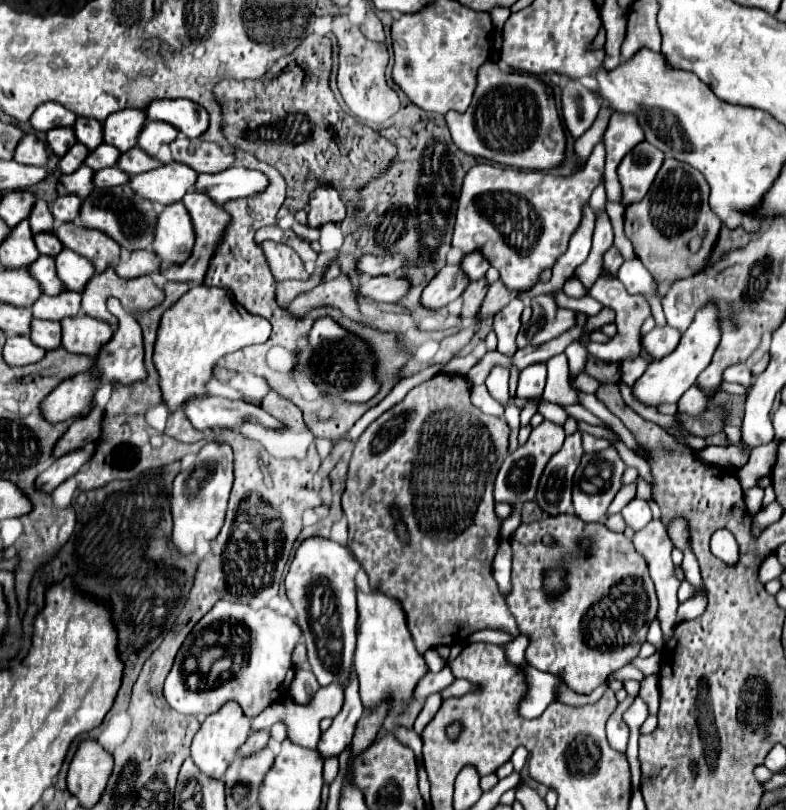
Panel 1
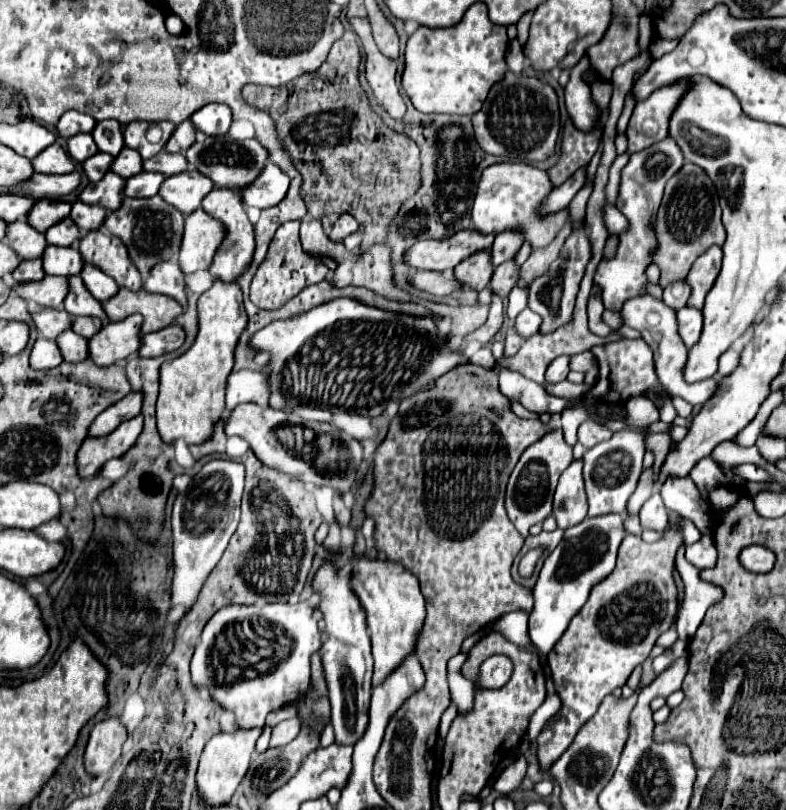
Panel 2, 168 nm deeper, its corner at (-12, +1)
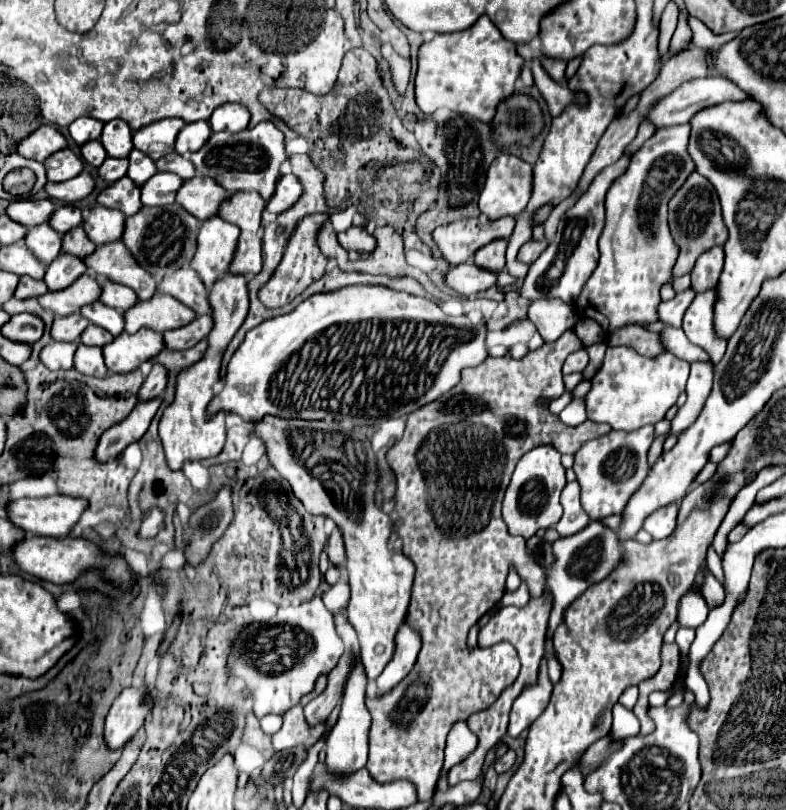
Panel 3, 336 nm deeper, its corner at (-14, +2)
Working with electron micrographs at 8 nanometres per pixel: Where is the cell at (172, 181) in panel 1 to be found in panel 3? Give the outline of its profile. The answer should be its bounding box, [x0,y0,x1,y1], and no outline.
[175,177,229,221]

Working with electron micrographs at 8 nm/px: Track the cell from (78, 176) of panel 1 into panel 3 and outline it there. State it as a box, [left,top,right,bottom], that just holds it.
[97,177,141,215]

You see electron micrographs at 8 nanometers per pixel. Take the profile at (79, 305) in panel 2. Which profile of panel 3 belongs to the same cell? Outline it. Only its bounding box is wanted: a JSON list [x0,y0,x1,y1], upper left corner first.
[81,301,123,335]

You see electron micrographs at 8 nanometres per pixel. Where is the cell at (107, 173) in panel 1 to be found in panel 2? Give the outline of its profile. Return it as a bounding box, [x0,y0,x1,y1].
[125,172,165,198]

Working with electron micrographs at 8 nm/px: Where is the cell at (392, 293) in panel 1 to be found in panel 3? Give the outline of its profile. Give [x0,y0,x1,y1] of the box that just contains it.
[443,263,497,297]

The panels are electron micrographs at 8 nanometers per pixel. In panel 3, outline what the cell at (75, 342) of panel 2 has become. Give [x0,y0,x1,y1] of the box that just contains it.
[75,343,107,377]

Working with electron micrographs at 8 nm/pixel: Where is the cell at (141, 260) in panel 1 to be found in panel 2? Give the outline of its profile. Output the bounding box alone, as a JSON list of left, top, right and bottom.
[143,262,187,308]

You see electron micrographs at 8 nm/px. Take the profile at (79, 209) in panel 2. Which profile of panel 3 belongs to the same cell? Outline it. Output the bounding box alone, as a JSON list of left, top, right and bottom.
[81,205,125,245]

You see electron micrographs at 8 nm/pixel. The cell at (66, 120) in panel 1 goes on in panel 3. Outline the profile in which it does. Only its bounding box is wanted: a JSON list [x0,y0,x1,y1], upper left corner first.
[69,117,103,145]

